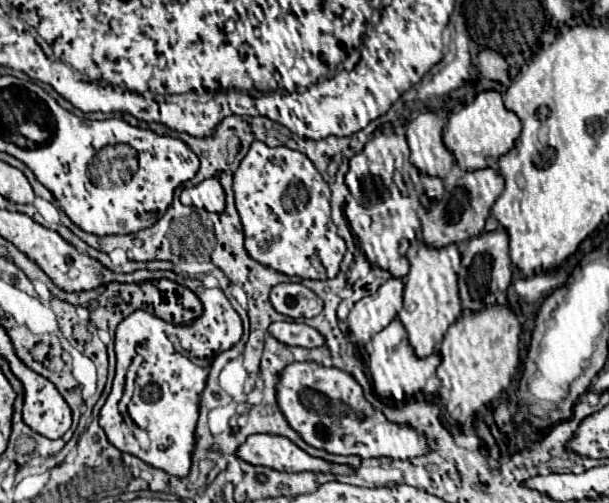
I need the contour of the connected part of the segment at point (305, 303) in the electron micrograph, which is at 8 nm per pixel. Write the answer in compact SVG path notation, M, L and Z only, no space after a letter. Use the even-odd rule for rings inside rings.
M280 283L270 291L274 309L292 319L310 319L322 311L322 299L302 283Z

